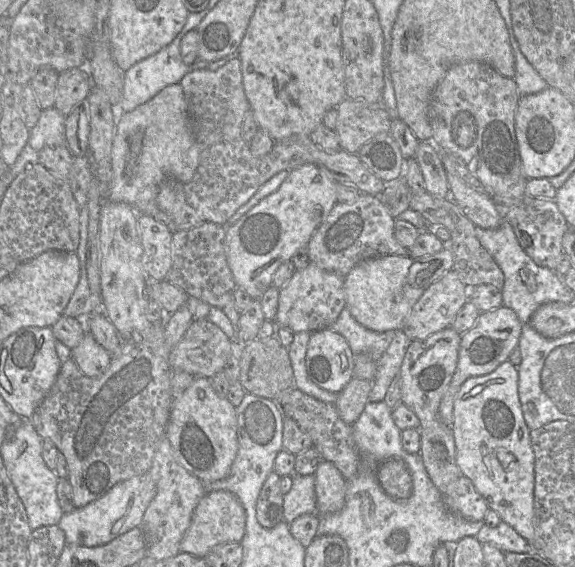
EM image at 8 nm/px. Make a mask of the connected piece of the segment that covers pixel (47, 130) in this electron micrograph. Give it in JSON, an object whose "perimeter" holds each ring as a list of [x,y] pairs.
{"perimeter":[[[55,107],[42,110],[36,125],[30,129],[28,145],[36,152],[45,146],[66,145],[66,116]]]}

